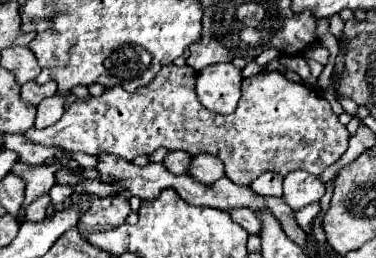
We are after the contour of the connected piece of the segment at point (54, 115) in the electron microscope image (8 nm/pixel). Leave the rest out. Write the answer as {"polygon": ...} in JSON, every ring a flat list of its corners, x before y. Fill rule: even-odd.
{"polygon":[[56,94,52,98,42,100,36,106,36,122,34,122,34,128,46,128,46,126,58,122,62,118,62,112,64,112,64,98,62,96]]}

